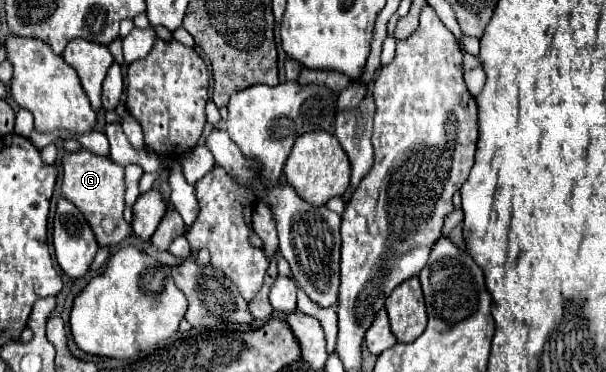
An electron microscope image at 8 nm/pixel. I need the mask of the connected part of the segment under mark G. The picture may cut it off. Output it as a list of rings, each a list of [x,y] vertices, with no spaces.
[[[87,150],[65,154],[61,190],[63,190],[63,196],[67,200],[71,200],[83,212],[83,216],[87,218],[89,226],[95,232],[99,246],[111,248],[133,234],[131,225],[123,220],[123,208],[125,208],[123,166],[115,164],[111,158],[99,156],[99,154],[87,152]]]

